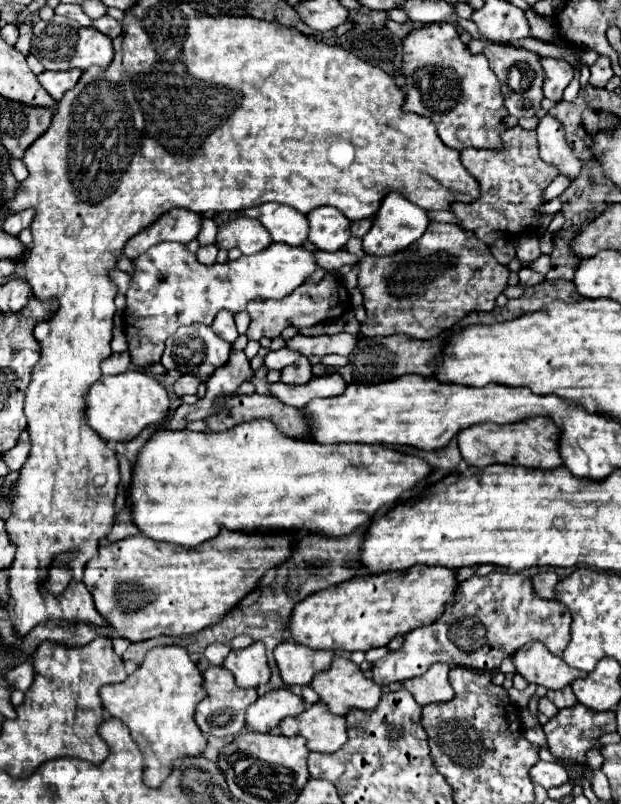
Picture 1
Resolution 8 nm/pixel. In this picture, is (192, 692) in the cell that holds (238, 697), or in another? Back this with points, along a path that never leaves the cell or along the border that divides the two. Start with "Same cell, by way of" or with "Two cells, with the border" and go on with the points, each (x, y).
Two cells, with the border (202, 670), (202, 687), (205, 689), (206, 696), (204, 700), (197, 704), (194, 717), (200, 731), (207, 736)

